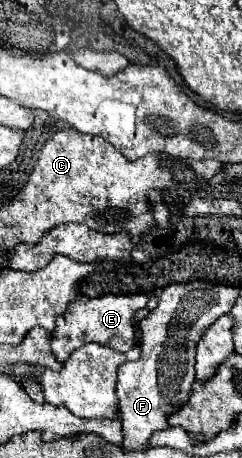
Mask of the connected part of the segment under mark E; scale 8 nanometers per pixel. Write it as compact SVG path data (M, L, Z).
M132 294L132 296L98 296L98 298L76 298L68 304L66 312L56 318L56 328L52 332L52 352L58 362L64 362L70 352L76 348L88 344L88 342L98 342L110 348L116 348L118 352L126 352L134 344L134 326L132 318L134 312L144 308L148 302L146 294Z

